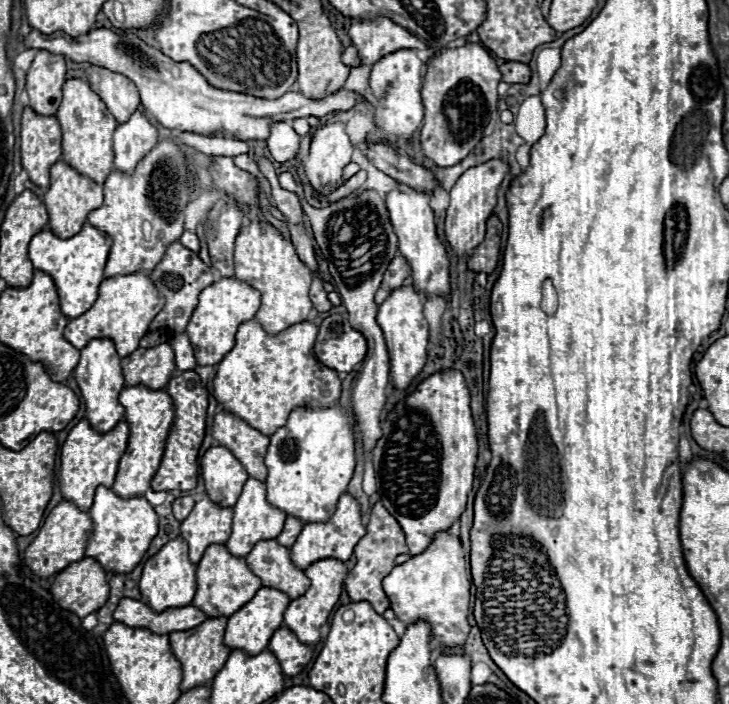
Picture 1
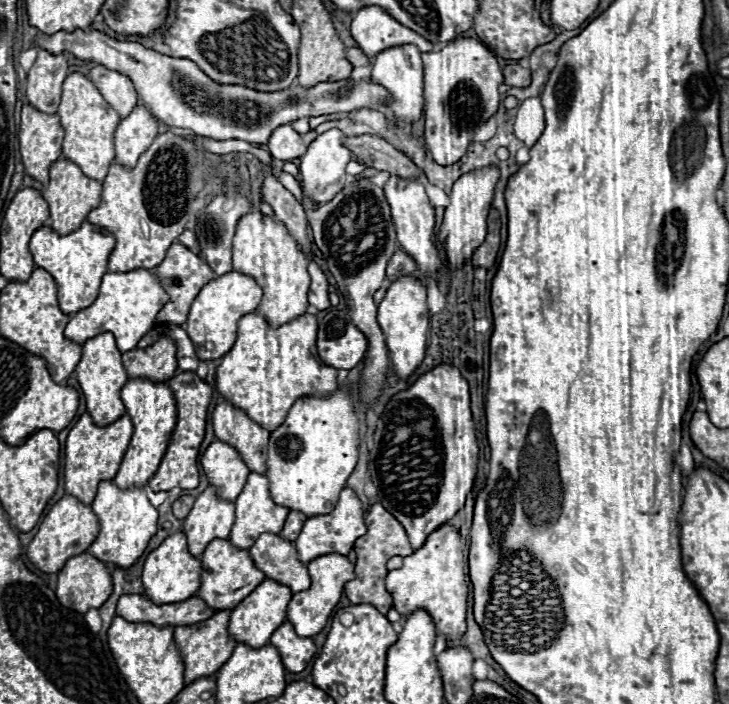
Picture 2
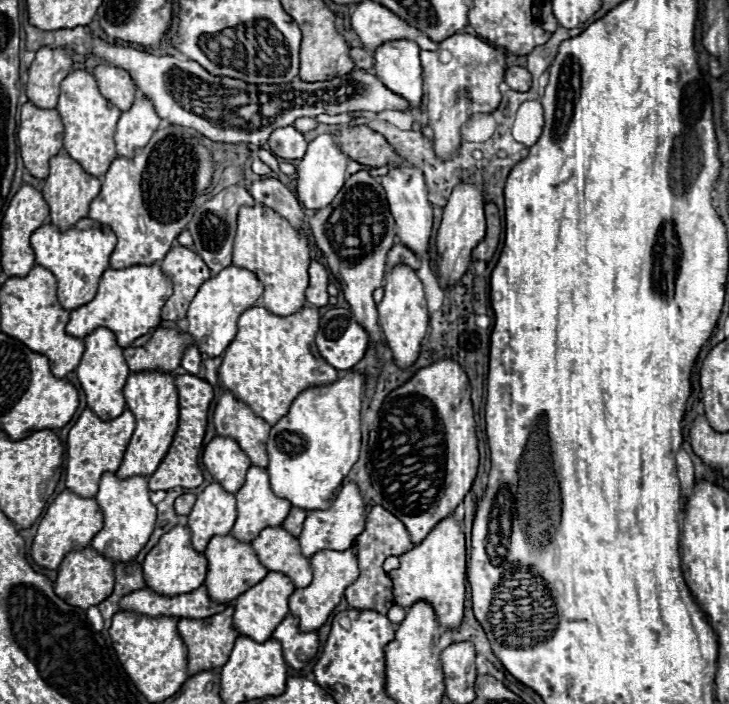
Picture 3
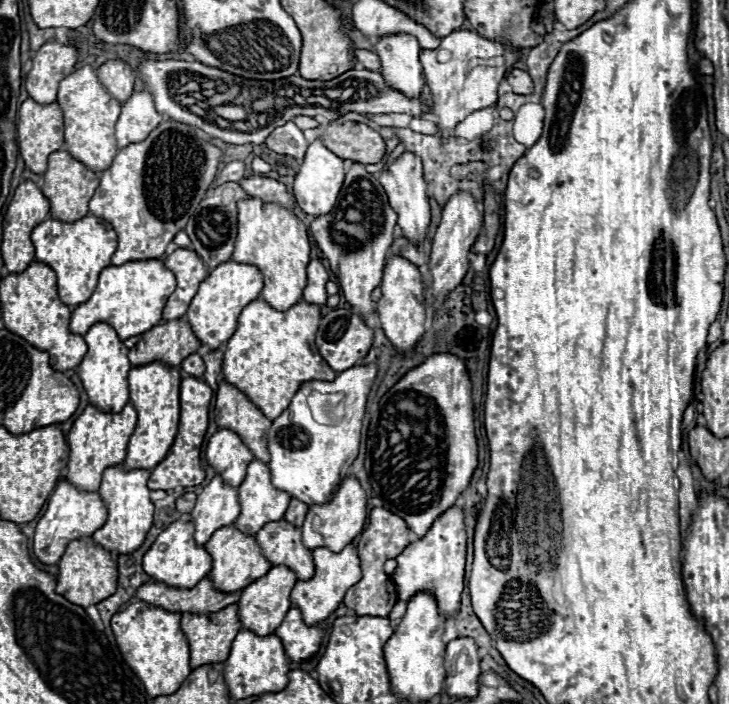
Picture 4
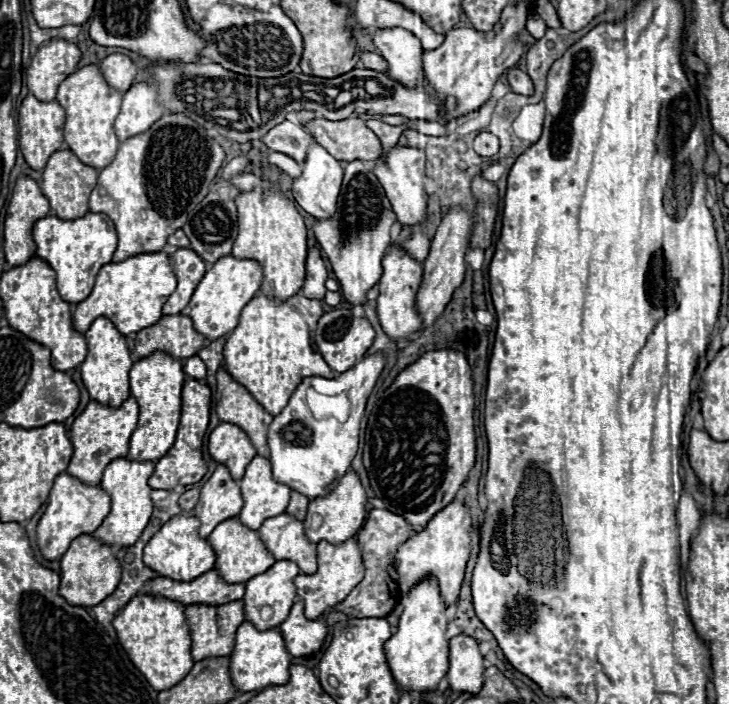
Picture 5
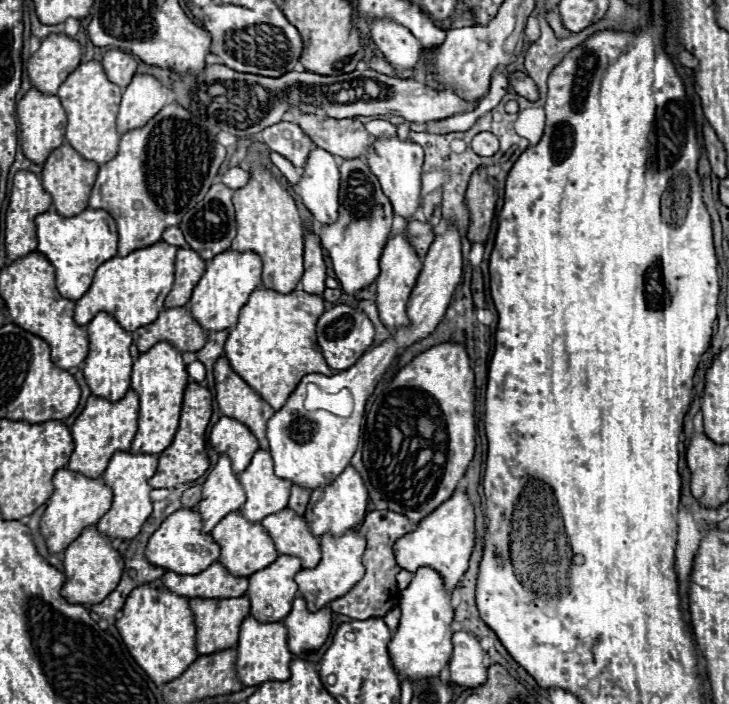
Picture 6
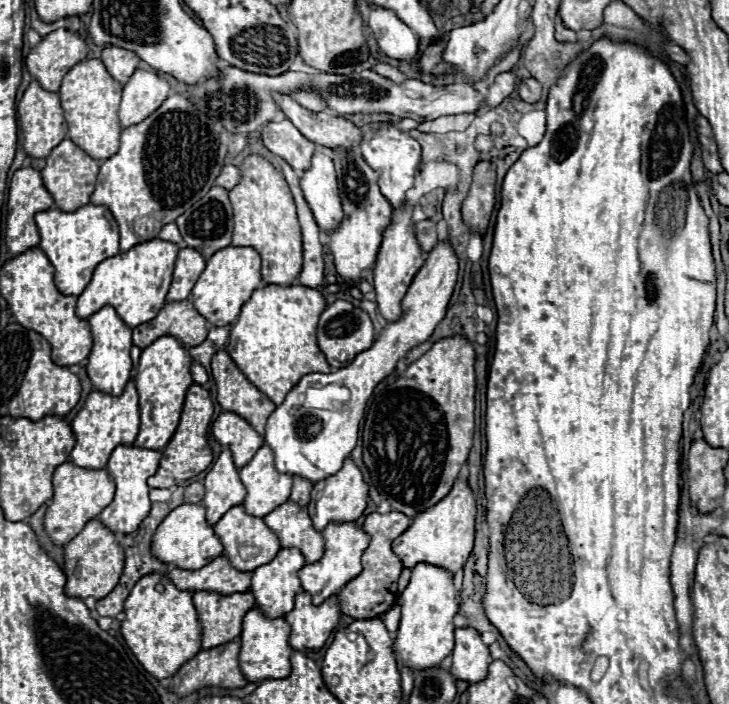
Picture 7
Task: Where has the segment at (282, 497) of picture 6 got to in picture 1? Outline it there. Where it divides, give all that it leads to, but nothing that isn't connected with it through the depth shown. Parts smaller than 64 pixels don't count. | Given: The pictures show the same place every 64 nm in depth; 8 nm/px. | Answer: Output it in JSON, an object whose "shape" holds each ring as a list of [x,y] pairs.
{"shape":[[[248,478],[246,484],[244,484],[244,490],[238,498],[238,502],[234,504],[234,522],[232,522],[232,534],[226,542],[228,550],[236,556],[246,556],[252,546],[258,542],[258,540],[264,540],[264,538],[276,538],[284,526],[284,520],[286,520],[286,512],[282,510],[276,510],[272,504],[268,504],[266,500],[266,482],[262,480],[256,480],[256,478]]]}

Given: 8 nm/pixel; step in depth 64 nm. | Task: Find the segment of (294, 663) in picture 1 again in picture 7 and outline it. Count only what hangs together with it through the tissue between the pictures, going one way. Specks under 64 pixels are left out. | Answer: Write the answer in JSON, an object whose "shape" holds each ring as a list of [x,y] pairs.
{"shape":[[[300,592],[296,596],[296,606],[286,614],[286,620],[292,626],[290,646],[294,650],[306,648],[322,648],[328,636],[340,622],[340,604],[338,594],[324,600],[320,606],[312,604],[312,596],[308,592]]]}

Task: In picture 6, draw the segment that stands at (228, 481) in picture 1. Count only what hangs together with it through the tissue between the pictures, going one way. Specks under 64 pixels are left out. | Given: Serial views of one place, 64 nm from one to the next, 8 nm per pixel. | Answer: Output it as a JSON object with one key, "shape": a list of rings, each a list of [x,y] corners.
{"shape":[[[222,416],[210,430],[210,444],[218,454],[228,454],[232,460],[232,468],[236,474],[240,474],[248,462],[252,460],[252,454],[260,448],[256,436],[238,420]]]}

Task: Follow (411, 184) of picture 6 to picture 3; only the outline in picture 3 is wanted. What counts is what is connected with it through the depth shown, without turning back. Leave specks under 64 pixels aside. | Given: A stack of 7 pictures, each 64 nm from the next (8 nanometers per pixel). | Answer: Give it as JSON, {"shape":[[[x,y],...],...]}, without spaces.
{"shape":[[[406,162],[402,166],[392,168],[386,176],[382,176],[382,186],[386,190],[390,210],[396,218],[396,226],[400,230],[398,232],[400,242],[422,258],[428,250],[430,232],[432,232],[432,204],[428,202],[428,188],[426,188],[422,170],[418,166],[412,166]]]}

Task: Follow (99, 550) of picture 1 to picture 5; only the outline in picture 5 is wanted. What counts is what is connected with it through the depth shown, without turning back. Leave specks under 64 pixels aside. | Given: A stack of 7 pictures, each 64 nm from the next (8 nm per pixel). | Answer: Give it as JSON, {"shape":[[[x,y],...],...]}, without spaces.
{"shape":[[[116,458],[112,460],[102,476],[100,486],[110,494],[112,498],[112,510],[104,518],[104,522],[94,530],[94,536],[102,540],[104,544],[118,544],[118,546],[132,546],[142,530],[146,528],[150,516],[152,516],[152,500],[150,492],[152,488],[148,486],[148,478],[154,474],[154,462],[138,462],[138,460],[128,460],[128,458]]]}

